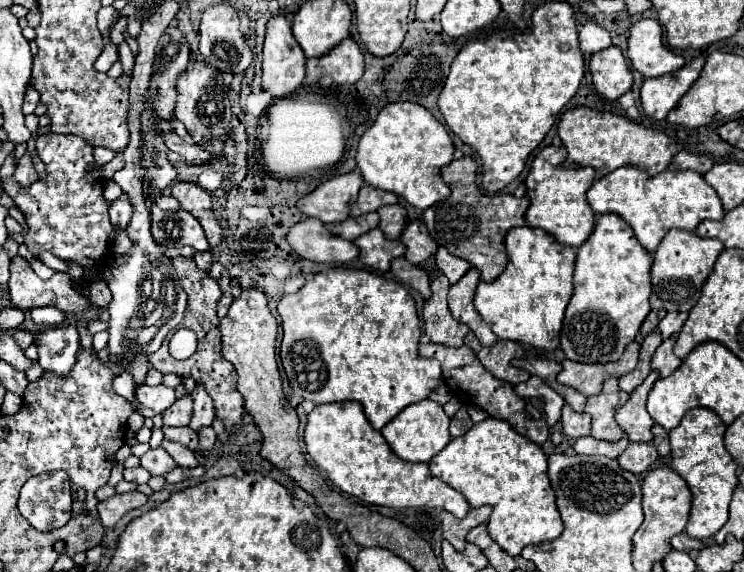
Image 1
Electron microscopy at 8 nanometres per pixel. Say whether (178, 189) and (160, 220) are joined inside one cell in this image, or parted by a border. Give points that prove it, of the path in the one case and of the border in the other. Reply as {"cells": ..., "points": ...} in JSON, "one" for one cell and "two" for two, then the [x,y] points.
{"cells":"two","points":[[180,206],[183,206],[185,211],[195,216],[195,219],[199,221],[204,229],[210,248]]}

